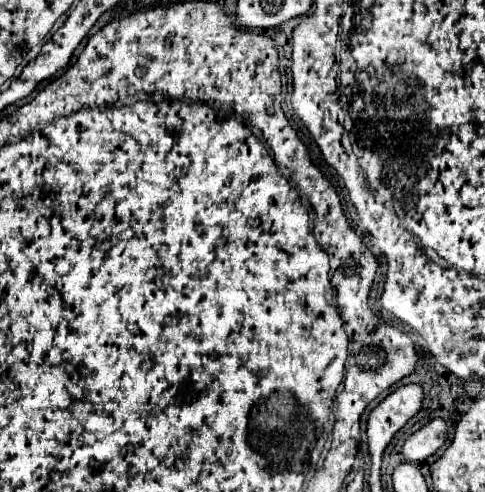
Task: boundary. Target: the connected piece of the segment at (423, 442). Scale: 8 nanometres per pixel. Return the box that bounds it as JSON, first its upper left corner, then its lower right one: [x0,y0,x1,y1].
[402,418,446,462]

